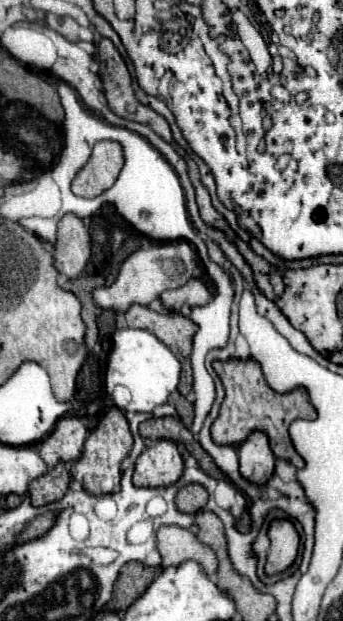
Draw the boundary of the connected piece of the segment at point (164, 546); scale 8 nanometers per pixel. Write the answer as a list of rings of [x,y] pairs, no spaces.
[[[165,525],[157,529],[157,547],[163,557],[163,567],[181,565],[183,561],[197,561],[207,575],[215,575],[217,557],[209,545],[203,545],[197,535],[185,527]]]

